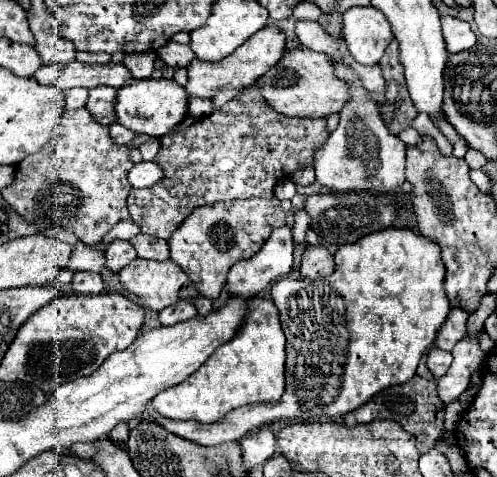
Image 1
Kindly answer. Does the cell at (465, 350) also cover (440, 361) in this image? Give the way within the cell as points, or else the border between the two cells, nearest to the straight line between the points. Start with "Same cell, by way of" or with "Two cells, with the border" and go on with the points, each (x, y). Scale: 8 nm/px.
Two cells, with the border (436, 380), (439, 380), (439, 378), (445, 376), (445, 374), (449, 371), (449, 368), (451, 367), (453, 361), (452, 352)

